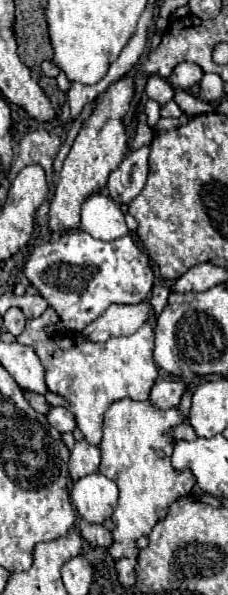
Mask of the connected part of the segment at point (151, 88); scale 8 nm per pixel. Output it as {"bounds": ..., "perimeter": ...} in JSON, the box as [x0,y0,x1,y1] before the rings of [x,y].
{"bounds":[146,76,174,106],"perimeter":[[[150,76],[148,84],[146,84],[146,94],[148,94],[148,98],[152,98],[160,106],[164,106],[166,102],[173,99],[174,90],[162,76]]]}

